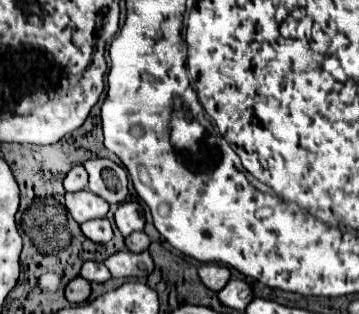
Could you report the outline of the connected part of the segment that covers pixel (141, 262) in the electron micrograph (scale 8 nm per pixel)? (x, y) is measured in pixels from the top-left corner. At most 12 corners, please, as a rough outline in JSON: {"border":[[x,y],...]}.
{"border":[[149,252],[111,254],[105,266],[115,278],[143,278],[153,272]]}

